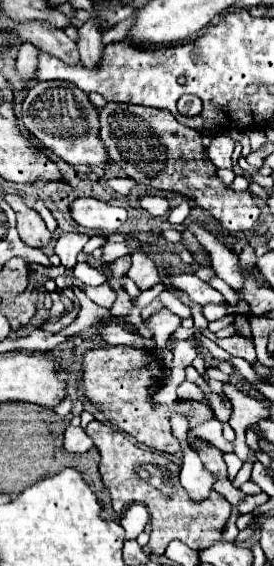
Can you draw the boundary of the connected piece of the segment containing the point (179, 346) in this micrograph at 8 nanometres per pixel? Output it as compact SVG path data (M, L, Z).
M187 339L187 341L173 341L171 353L173 353L173 363L171 363L171 373L175 375L173 381L169 381L167 385L171 385L173 389L177 389L179 383L183 383L185 379L185 369L193 363L193 359L197 357L199 345L195 339Z

